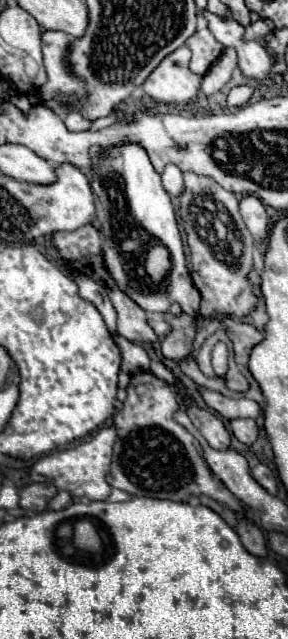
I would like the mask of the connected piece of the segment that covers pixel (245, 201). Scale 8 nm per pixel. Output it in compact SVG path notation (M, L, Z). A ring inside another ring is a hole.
M243 194L239 200L239 210L253 238L259 242L265 240L269 232L269 216L265 212L265 204L255 194Z

